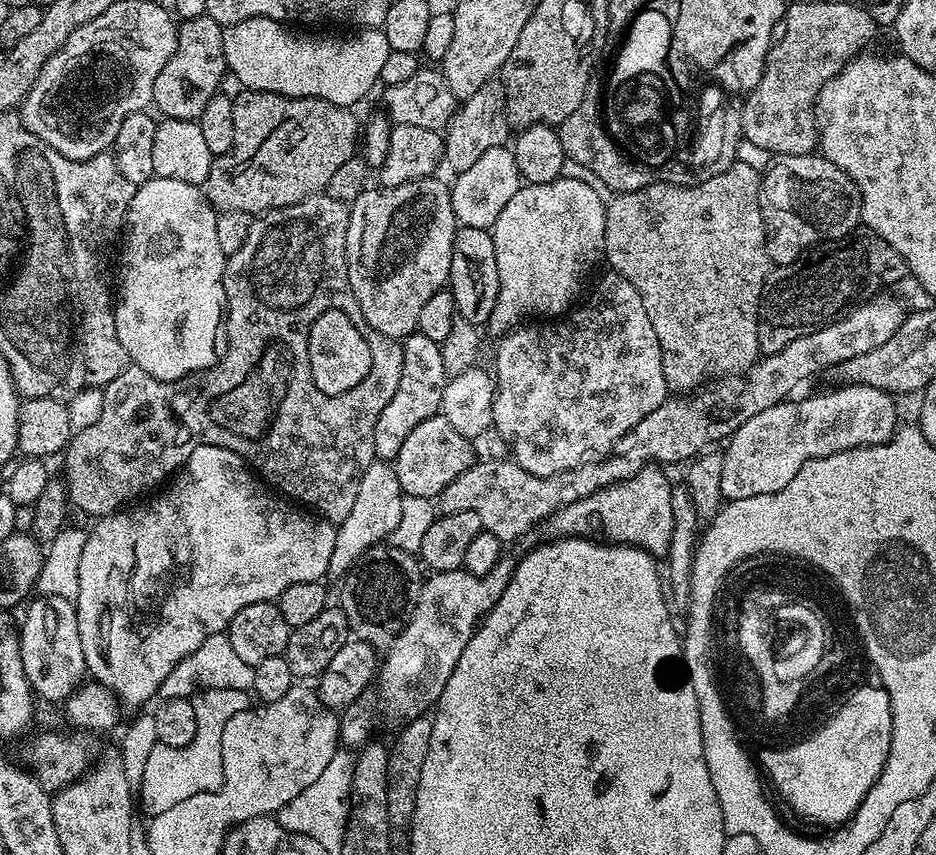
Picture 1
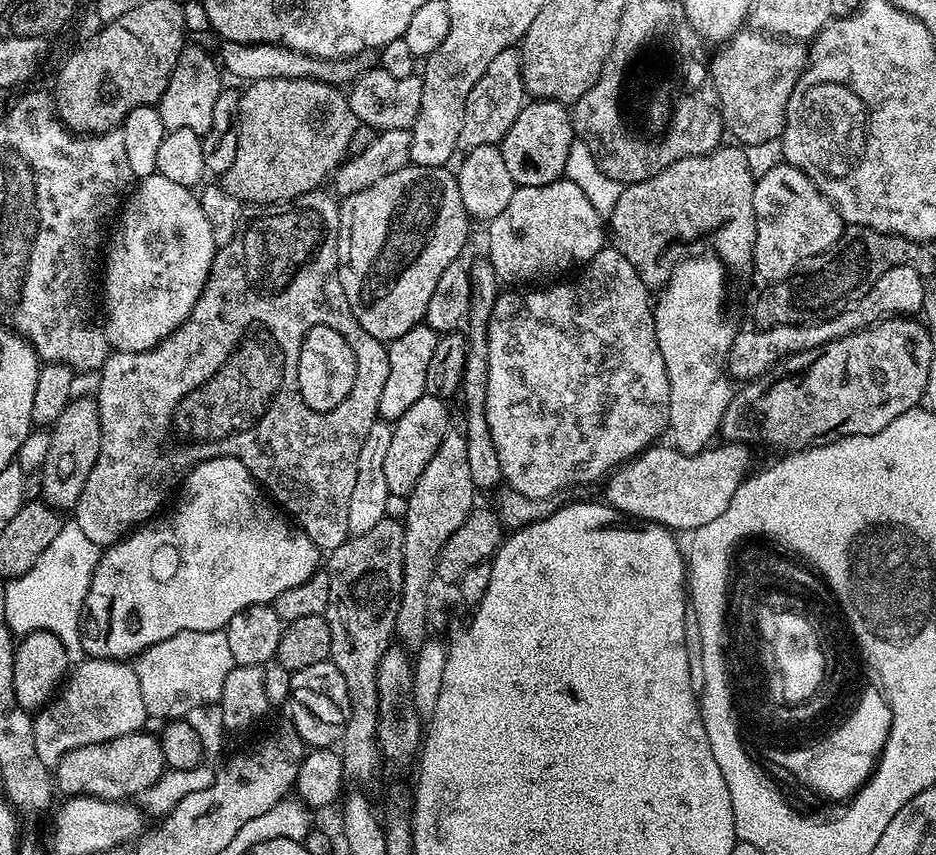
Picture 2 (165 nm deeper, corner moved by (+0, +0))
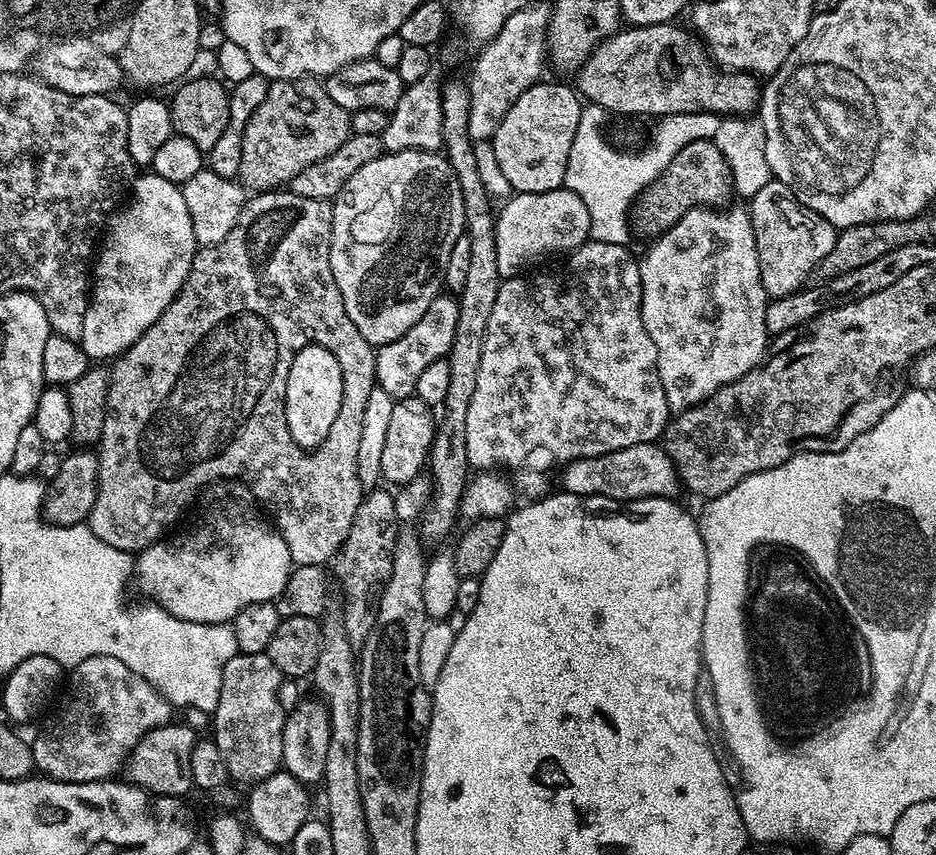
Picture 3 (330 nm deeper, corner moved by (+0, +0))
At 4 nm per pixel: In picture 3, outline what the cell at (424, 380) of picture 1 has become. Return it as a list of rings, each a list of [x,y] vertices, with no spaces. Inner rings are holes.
[[[441,294],[426,306],[426,314],[402,334],[402,338],[394,338],[394,342],[386,342],[376,348],[376,382],[386,390],[392,399],[397,401],[413,395],[418,386],[418,378],[422,370],[436,359],[445,359],[452,349],[454,329],[458,326],[458,310],[460,309],[457,297],[452,294]]]

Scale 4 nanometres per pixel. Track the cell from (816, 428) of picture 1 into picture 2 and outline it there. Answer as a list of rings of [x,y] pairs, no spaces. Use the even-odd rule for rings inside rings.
[[[731,442],[721,445],[721,448],[713,447],[693,456],[687,456],[674,446],[649,446],[607,477],[603,499],[625,517],[637,516],[640,519],[637,521],[651,522],[669,530],[695,530],[706,526],[706,522],[718,518],[718,514],[730,506],[736,487],[744,483],[750,472],[747,447]]]

